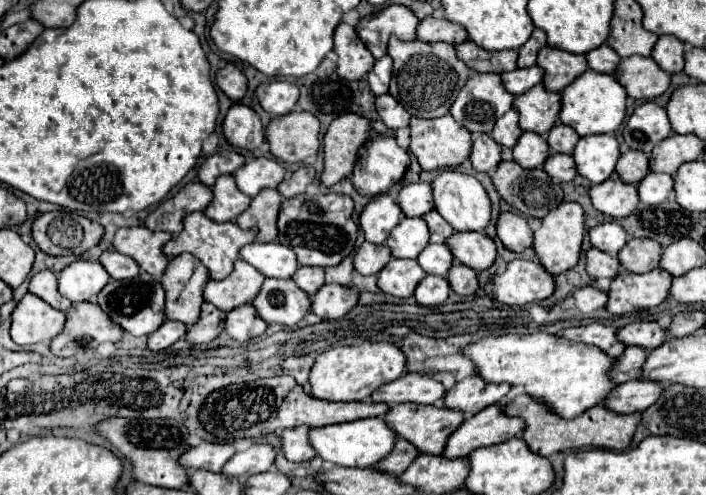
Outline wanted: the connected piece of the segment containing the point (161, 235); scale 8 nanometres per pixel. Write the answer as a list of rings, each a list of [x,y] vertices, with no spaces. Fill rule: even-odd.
[[[146,226],[120,228],[114,238],[114,248],[120,254],[134,258],[144,272],[160,278],[168,266],[168,258],[164,256],[162,246],[170,238],[170,232],[152,232]]]

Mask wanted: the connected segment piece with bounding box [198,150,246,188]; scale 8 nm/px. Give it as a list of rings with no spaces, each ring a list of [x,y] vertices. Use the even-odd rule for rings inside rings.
[[[222,150],[222,154],[214,154],[210,156],[198,170],[198,178],[202,184],[206,186],[214,186],[216,178],[222,174],[234,174],[242,164],[246,162],[246,158],[234,150]]]

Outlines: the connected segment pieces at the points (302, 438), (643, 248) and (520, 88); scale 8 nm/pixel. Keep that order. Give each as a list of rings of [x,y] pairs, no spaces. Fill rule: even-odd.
[[[298,426],[298,430],[282,430],[280,440],[282,440],[282,452],[284,458],[290,462],[306,462],[312,460],[314,448],[308,442],[308,432],[306,426]]]
[[[632,238],[618,252],[618,260],[630,272],[644,274],[658,268],[662,256],[662,246],[650,238]]]
[[[530,66],[530,68],[516,68],[512,72],[504,72],[502,74],[502,82],[504,88],[514,94],[520,96],[524,92],[528,92],[532,86],[540,84],[544,78],[544,70],[540,66]]]

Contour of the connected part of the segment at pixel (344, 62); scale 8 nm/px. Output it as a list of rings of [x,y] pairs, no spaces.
[[[340,24],[334,32],[334,52],[338,54],[338,76],[346,80],[360,80],[374,68],[374,56],[366,44],[358,38],[356,30],[348,24]]]

